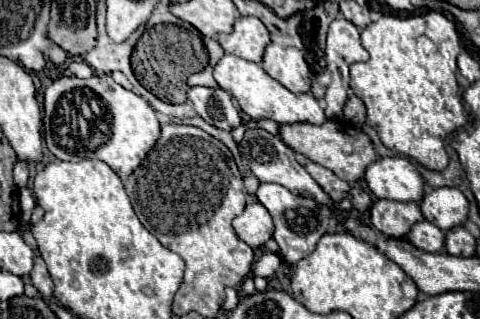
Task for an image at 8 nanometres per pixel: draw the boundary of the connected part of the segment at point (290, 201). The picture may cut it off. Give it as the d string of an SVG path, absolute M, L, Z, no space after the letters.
M261 182L255 196L267 208L267 212L273 218L273 224L275 224L273 238L279 244L277 254L287 262L299 262L301 258L311 254L315 250L315 244L319 242L319 238L325 232L329 232L329 228L333 224L333 212L331 212L329 206L323 206L323 204L319 206L315 200L295 196L293 192L289 192L287 188L279 186L279 184Z

